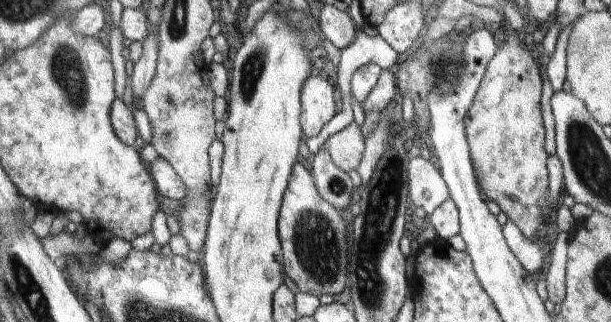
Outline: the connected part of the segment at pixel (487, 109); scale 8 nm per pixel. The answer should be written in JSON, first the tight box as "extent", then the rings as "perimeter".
{"extent":[464,32,549,239],"perimeter":[[[510,32],[499,42],[498,51],[489,61],[484,77],[475,93],[473,104],[464,118],[464,133],[470,148],[472,165],[477,184],[487,200],[499,204],[509,221],[513,222],[526,239],[544,235],[545,214],[549,177],[546,167],[545,128],[541,117],[541,89],[543,78],[537,58],[537,50],[527,50],[523,34]]]}

